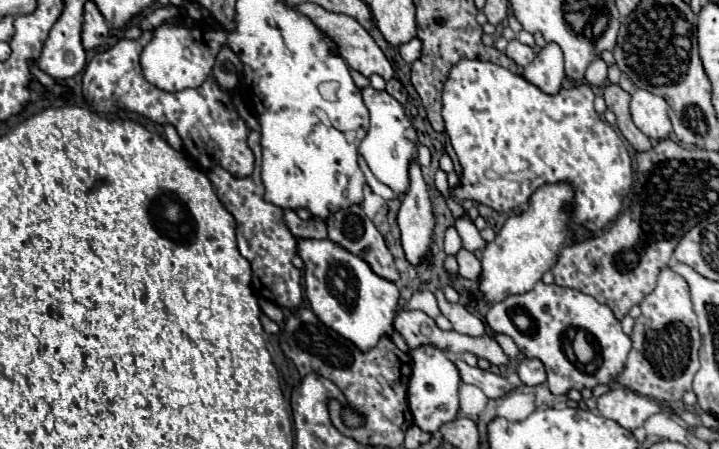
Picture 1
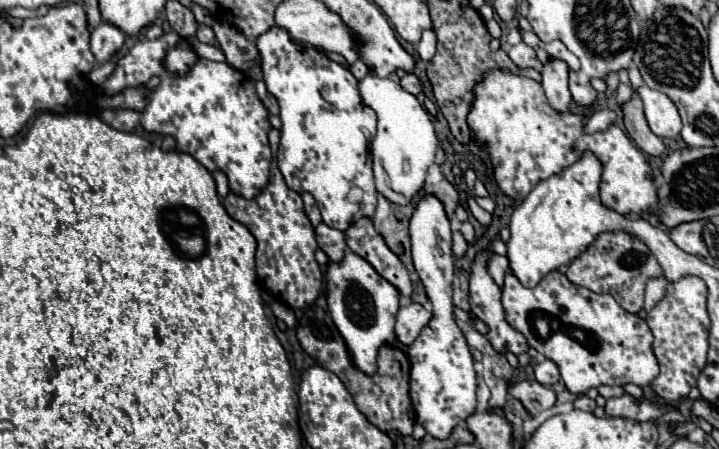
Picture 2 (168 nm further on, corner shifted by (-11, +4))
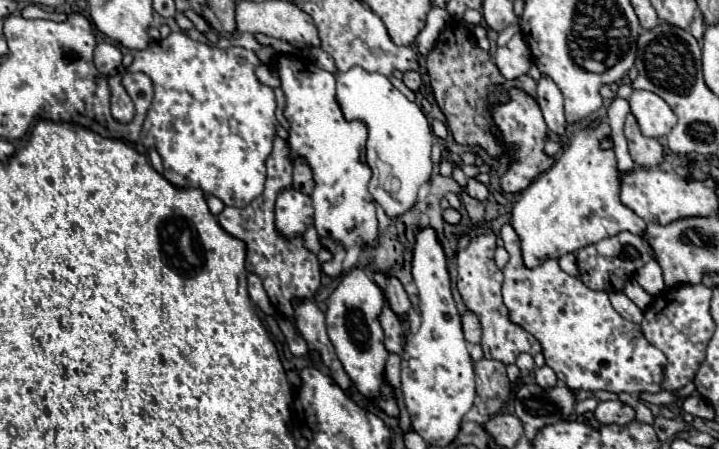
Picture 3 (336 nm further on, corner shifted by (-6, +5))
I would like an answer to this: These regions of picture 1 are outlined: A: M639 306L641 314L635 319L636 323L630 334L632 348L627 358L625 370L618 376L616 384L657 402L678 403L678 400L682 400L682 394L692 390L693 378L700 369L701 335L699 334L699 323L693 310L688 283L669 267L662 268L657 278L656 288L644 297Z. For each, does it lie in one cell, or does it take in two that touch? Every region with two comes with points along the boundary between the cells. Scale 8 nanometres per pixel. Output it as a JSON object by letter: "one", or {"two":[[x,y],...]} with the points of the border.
{"A":"one"}

